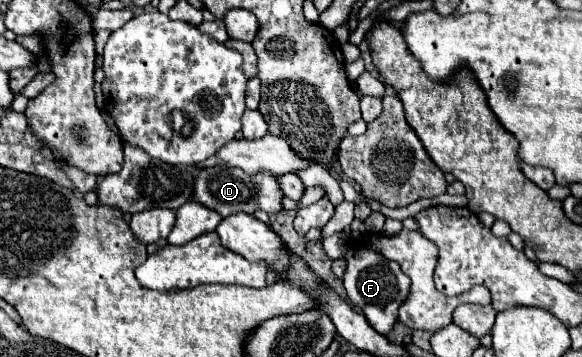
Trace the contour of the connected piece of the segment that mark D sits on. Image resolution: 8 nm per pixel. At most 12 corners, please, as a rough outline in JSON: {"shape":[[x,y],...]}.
{"shape":[[204,168],[194,200],[222,216],[282,210],[278,174]]}

